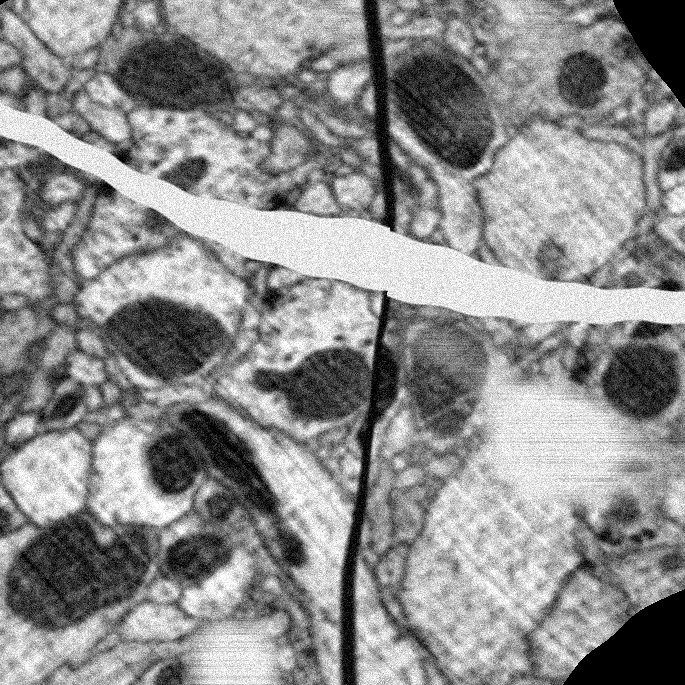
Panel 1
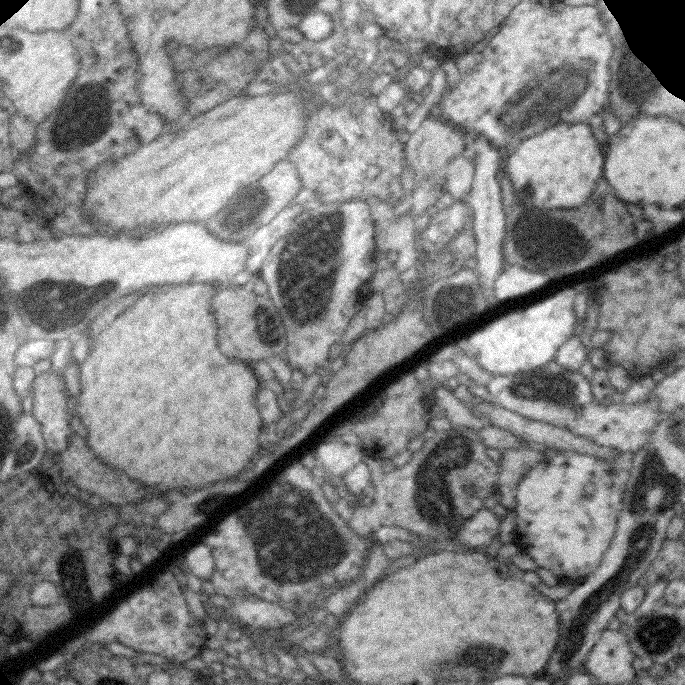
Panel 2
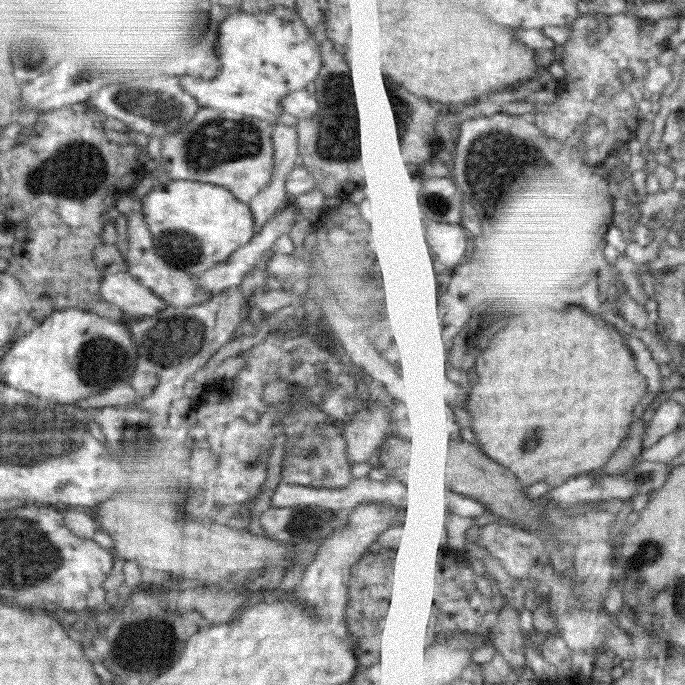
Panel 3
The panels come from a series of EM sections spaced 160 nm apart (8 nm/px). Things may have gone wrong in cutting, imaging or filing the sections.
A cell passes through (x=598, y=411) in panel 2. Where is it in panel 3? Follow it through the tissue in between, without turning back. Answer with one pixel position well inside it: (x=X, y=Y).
(x=218, y=147)

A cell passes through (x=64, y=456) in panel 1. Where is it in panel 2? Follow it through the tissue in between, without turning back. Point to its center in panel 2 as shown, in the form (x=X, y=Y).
(x=655, y=160)

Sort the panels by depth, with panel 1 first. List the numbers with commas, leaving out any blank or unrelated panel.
1, 3, 2

